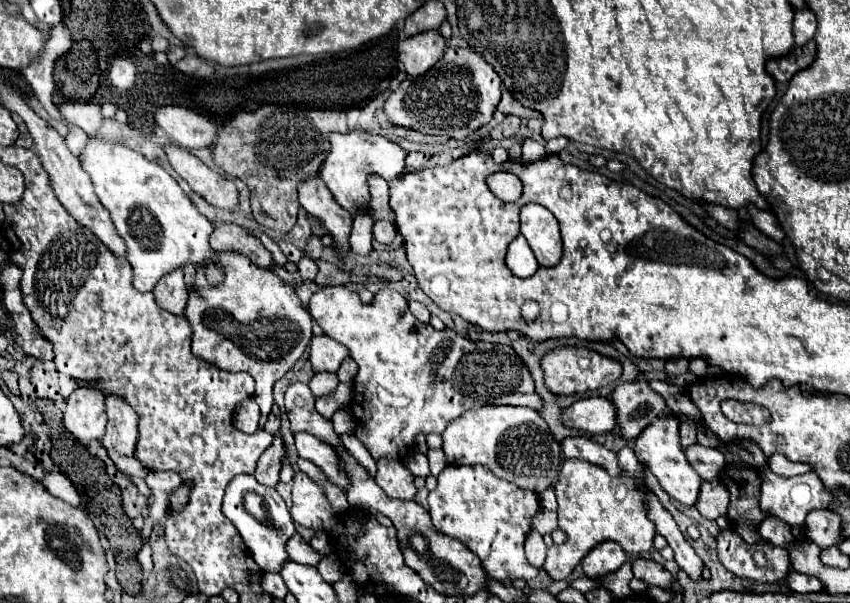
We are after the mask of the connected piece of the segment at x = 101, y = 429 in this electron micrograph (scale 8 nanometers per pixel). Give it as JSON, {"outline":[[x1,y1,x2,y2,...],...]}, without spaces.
{"outline":[[79,387,67,399,65,407,65,427,81,441,89,443,93,439,101,439,105,435,105,397,103,393]]}

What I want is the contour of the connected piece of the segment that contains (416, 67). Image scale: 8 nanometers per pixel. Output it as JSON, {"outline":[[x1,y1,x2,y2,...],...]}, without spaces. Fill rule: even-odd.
{"outline":[[425,31,403,39,397,45,397,57,411,77,429,71,445,53,445,39,439,31]]}

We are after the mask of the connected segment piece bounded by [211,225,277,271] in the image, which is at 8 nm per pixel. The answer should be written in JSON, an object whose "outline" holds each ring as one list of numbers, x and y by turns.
{"outline":[[215,225,215,231,211,235,211,247,215,247,215,251,243,253,261,269,273,271,277,265,273,255,261,245,261,241,247,235,247,229,239,225]]}

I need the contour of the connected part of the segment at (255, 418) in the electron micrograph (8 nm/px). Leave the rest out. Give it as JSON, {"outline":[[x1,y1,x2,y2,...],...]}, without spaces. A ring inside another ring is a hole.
{"outline":[[247,399,245,403,241,403,235,409,235,427,239,431,251,435,251,433,255,433,259,429,259,417,261,417,259,405,253,399]]}

